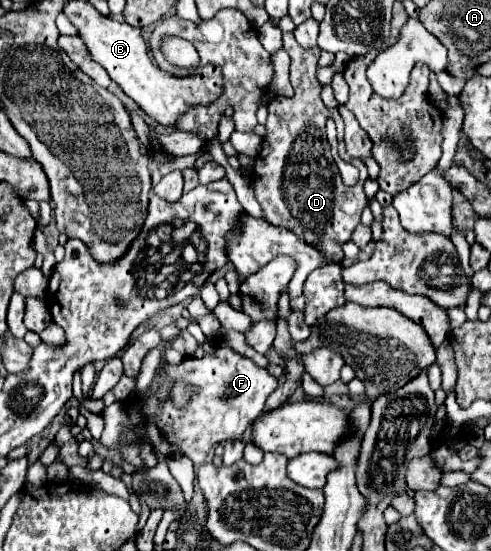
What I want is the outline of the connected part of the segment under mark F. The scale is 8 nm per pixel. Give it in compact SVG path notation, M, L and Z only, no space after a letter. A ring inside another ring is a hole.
M220 345L216 347L214 355L206 355L204 359L184 359L178 365L168 365L166 377L168 377L170 385L174 385L176 381L186 381L200 389L198 395L194 395L190 399L186 409L176 409L172 399L166 399L160 409L160 401L156 399L156 381L152 383L146 397L142 399L144 415L140 413L138 407L124 413L120 401L116 401L104 409L102 417L104 417L106 425L104 425L104 433L102 433L100 441L108 449L120 447L124 453L124 459L134 465L142 465L138 447L124 445L118 441L124 427L142 427L146 423L148 443L152 445L152 449L156 453L164 453L164 455L180 453L180 455L186 455L188 459L192 459L195 466L199 466L200 463L205 462L206 453L216 443L222 443L228 439L238 439L262 415L268 395L278 387L278 379L272 377L266 369L260 369L250 359L244 359L244 357L236 355L234 351L228 351L228 347L220 347Z

